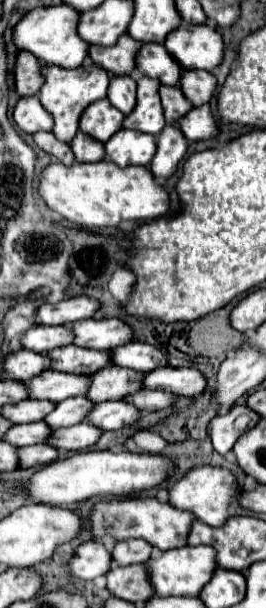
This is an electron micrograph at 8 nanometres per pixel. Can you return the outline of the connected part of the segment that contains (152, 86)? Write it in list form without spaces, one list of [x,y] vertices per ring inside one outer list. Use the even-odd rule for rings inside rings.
[[[150,77],[138,79],[138,103],[136,109],[124,119],[124,127],[150,135],[158,135],[164,129],[166,121],[162,115],[158,87],[160,87],[158,79]]]

